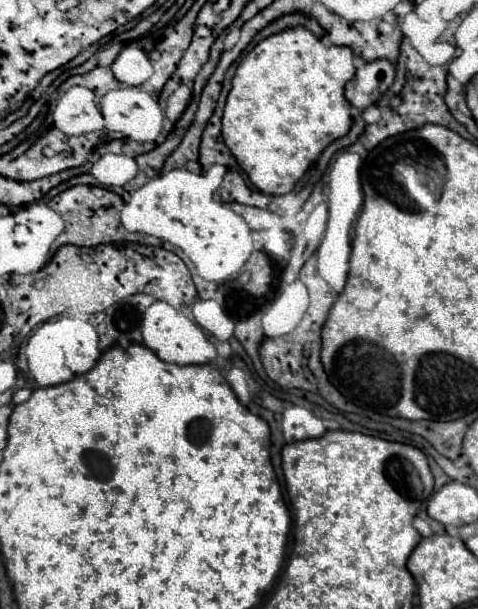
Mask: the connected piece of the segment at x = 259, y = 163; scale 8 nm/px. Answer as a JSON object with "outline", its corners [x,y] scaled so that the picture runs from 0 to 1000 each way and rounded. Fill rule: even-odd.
{"outline":[[[605,46],[571,56],[508,95],[475,158],[462,220],[529,305],[567,322],[609,315],[646,269],[659,266],[697,230],[730,217],[734,174],[718,158],[718,144],[738,125],[738,85],[726,76],[680,76],[638,46]]]}

